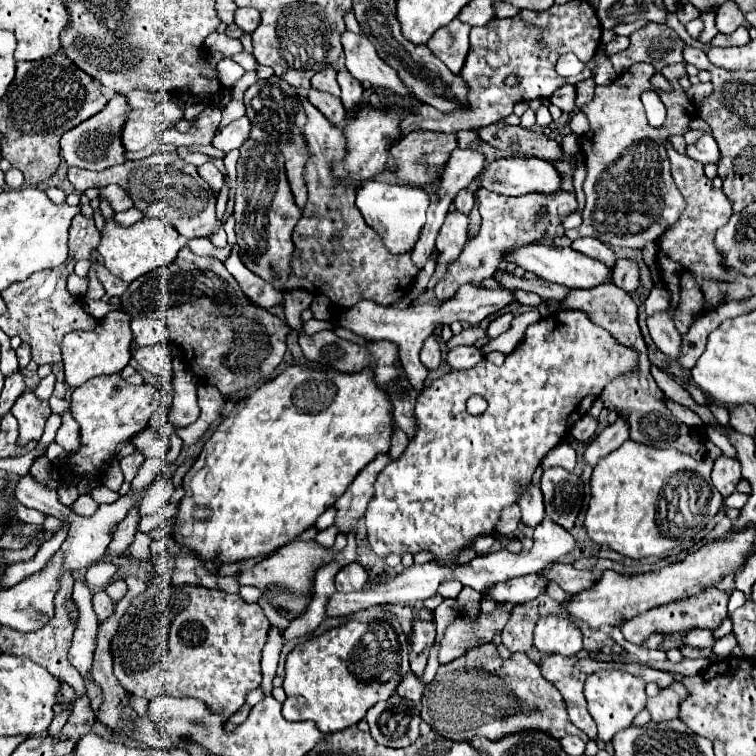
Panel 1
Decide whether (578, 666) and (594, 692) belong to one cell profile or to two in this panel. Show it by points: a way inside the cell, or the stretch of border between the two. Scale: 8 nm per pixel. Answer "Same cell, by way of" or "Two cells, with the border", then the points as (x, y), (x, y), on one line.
Two cells, with the border (598, 669), (597, 672), (592, 673), (586, 679), (584, 683), (584, 697), (586, 697), (586, 703), (588, 703), (588, 713), (596, 722), (599, 738)

